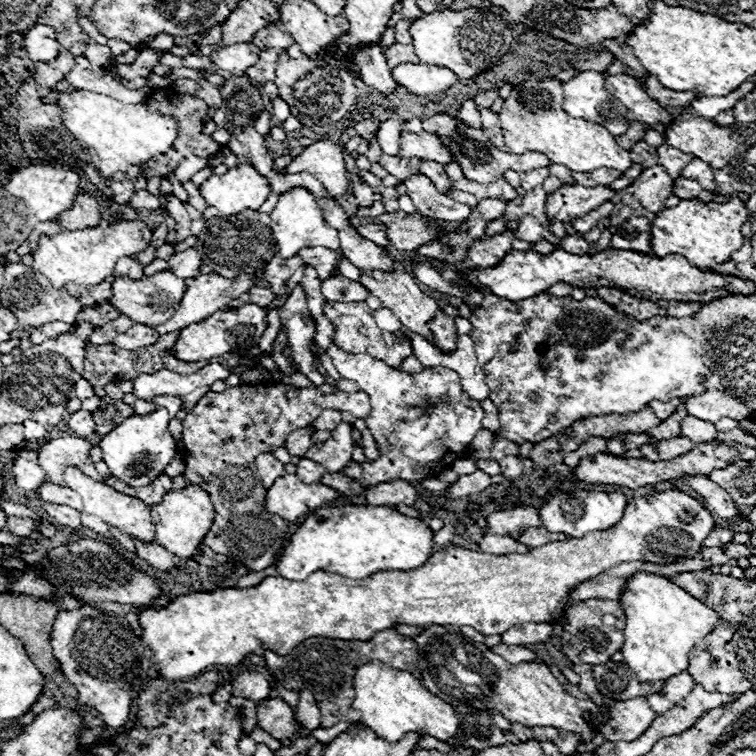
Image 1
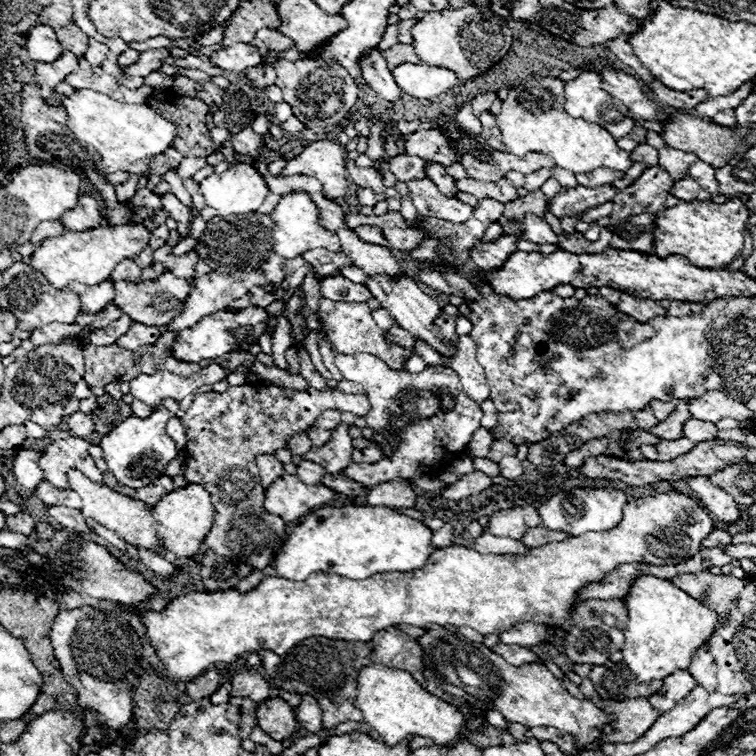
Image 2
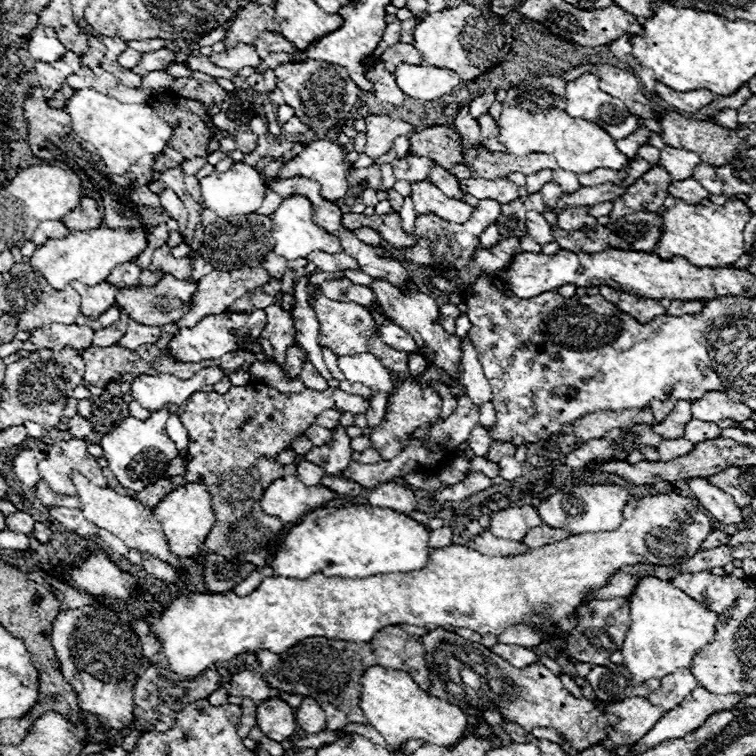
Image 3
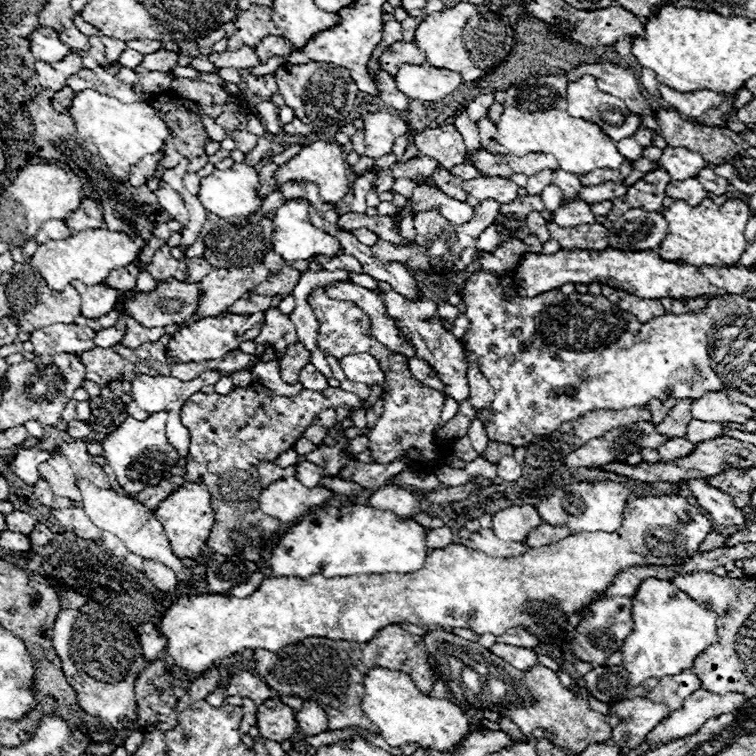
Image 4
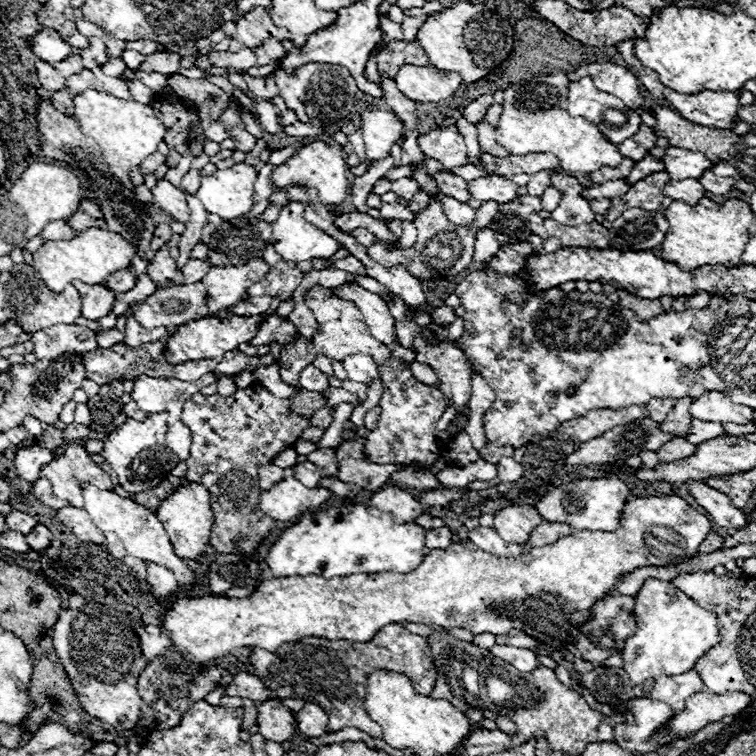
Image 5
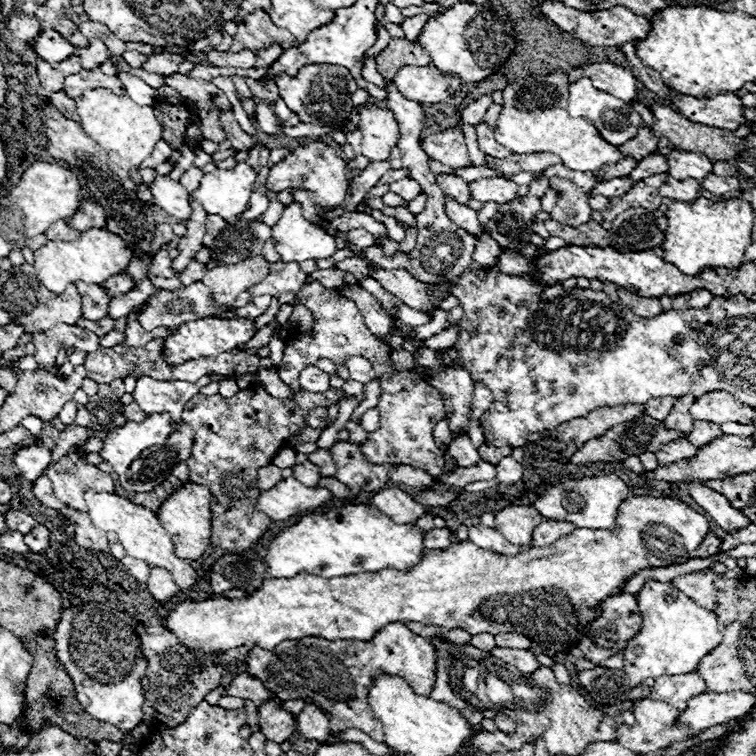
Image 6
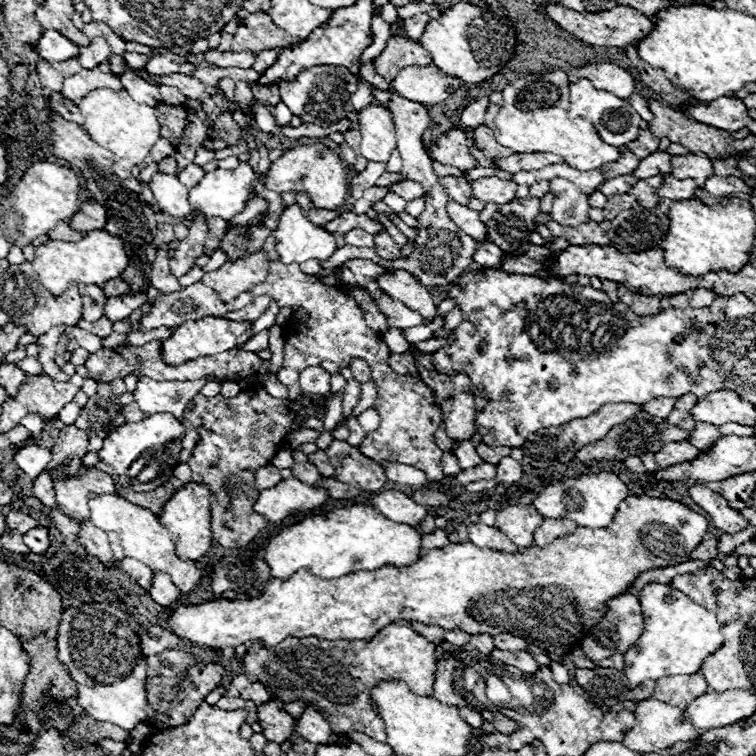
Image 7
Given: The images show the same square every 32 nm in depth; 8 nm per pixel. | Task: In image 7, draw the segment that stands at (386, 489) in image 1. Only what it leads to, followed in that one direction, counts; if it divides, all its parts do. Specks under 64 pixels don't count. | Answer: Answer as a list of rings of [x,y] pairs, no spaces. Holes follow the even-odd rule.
[[[386,490],[386,492],[378,494],[372,500],[372,504],[380,514],[388,516],[390,520],[400,522],[400,524],[408,524],[414,528],[420,528],[420,522],[428,514],[424,506],[416,504],[412,498],[408,498],[406,494],[398,492],[398,490]]]

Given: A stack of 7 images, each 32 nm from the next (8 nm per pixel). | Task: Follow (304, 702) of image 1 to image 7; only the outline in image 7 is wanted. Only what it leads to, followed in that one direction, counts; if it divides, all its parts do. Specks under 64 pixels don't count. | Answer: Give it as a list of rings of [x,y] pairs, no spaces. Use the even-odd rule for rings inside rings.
[[[306,708],[304,714],[298,718],[296,722],[296,730],[314,744],[330,744],[332,742],[332,730],[328,726],[328,722],[324,720],[324,716],[312,708]]]

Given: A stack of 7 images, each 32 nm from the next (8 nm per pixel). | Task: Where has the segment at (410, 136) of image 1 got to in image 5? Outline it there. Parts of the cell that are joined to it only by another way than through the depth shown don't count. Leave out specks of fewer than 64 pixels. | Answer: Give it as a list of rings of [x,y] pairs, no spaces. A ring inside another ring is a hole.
[[[448,126],[444,130],[434,130],[434,132],[422,134],[418,138],[418,146],[428,158],[442,162],[446,168],[456,168],[456,166],[468,164],[466,144],[456,126]]]

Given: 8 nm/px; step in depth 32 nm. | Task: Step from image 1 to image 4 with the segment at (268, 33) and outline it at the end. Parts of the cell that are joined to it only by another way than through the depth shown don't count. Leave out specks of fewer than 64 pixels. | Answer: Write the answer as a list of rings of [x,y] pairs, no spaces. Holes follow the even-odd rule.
[[[266,36],[254,50],[256,50],[256,56],[260,58],[260,64],[268,62],[268,58],[272,58],[272,56],[290,54],[290,46],[286,44],[286,40],[276,38],[276,36]]]

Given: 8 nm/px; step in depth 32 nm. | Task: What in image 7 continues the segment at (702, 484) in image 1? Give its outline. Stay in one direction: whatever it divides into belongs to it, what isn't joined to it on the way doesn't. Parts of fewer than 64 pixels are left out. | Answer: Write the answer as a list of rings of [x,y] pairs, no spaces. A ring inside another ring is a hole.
[[[690,486],[688,492],[690,492],[690,498],[710,516],[710,520],[718,530],[726,534],[736,534],[748,526],[746,518],[740,512],[734,512],[728,506],[728,502],[722,496],[714,494],[712,490],[702,486]]]

